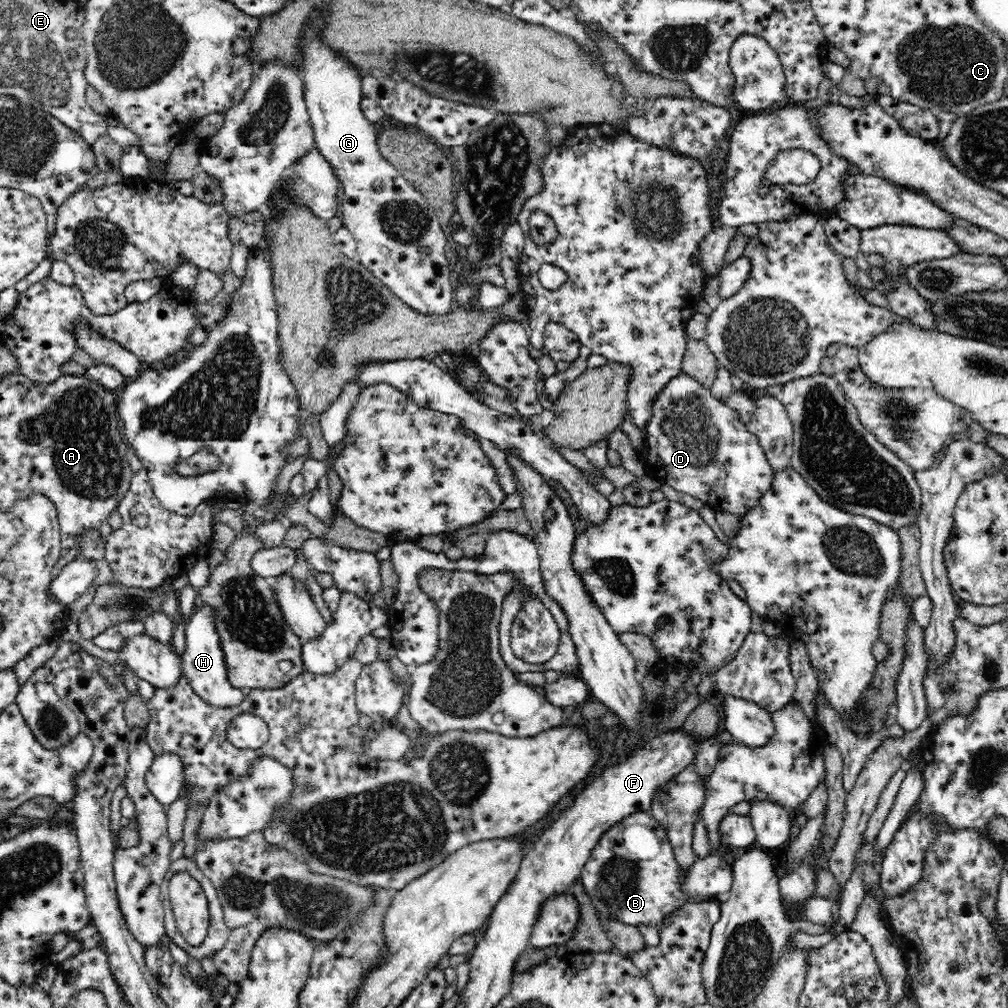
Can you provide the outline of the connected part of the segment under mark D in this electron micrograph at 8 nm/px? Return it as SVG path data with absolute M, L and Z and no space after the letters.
M682 372L675 379L672 379L670 383L660 392L659 396L655 399L657 402L652 406L652 418L648 420L647 425L647 440L644 444L644 464L647 474L650 476L660 476L661 484L670 484L670 487L676 488L676 491L683 494L688 494L696 499L700 499L705 505L708 505L716 512L729 512L734 514L742 520L743 516L754 508L759 501L763 499L763 495L772 488L772 482L774 482L775 472L770 465L763 447L759 444L759 439L749 432L745 423L739 419L738 414L734 409L727 407L722 400L718 400L713 394L710 388L705 387L700 382L694 380L691 376L688 376Z

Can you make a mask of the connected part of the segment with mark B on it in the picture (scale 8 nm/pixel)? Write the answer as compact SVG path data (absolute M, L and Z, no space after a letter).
M635 812L612 825L597 840L584 865L582 885L600 918L614 917L630 926L656 927L664 918L688 904L680 890L685 872L673 855L665 828L647 812Z

